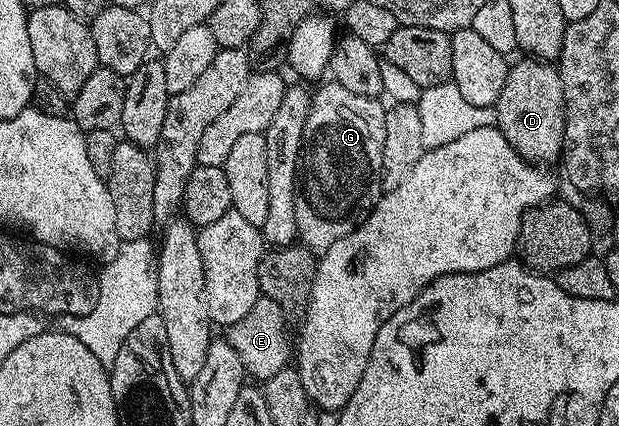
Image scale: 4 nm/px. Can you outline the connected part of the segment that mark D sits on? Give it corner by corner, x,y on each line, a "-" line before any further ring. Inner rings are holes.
521,57
521,60
519,60
518,63
514,62
507,73
507,81
503,81
503,93
499,93
495,106
497,108
496,128
503,133
503,137
507,137
507,141
511,145
511,149
515,149
515,153
519,153
527,162
534,165
546,165
545,163
553,163
556,159
558,162
558,160
562,158
563,148
565,146
565,102
563,101
563,81
559,77
556,66
554,66
552,62
532,57

